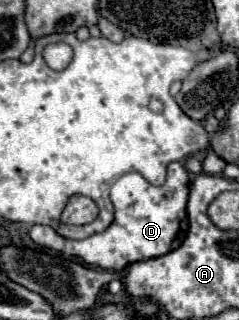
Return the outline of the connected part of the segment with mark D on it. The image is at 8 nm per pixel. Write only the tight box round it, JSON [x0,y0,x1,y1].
[30,161,190,271]

